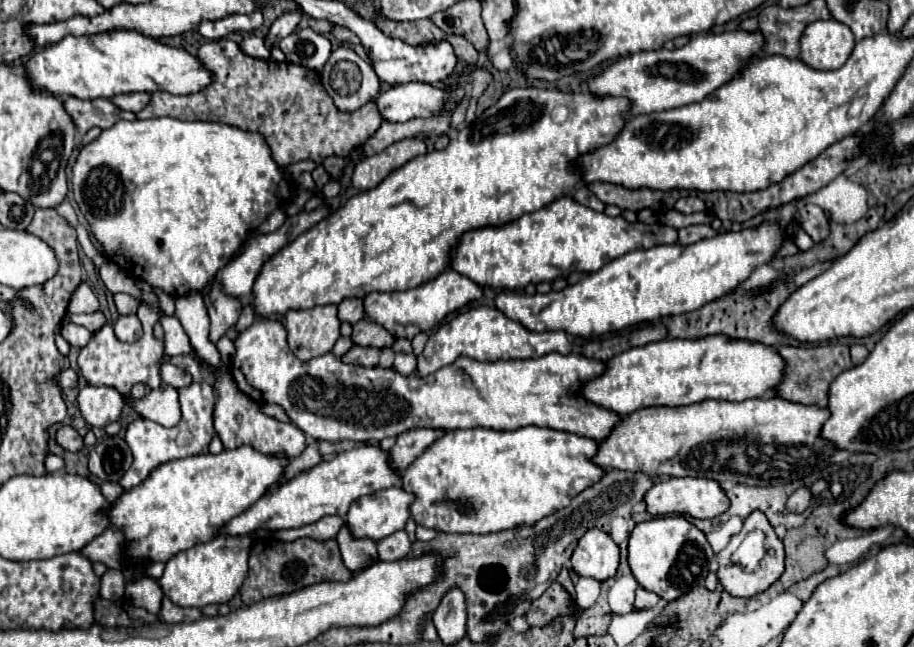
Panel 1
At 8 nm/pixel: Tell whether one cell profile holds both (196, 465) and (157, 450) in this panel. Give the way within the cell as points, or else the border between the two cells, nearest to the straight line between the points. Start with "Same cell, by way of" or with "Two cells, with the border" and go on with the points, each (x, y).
Two cells, with the border (125, 490), (135, 488), (141, 482), (147, 481), (147, 478), (150, 478), (151, 472), (155, 468), (167, 462), (209, 453)

